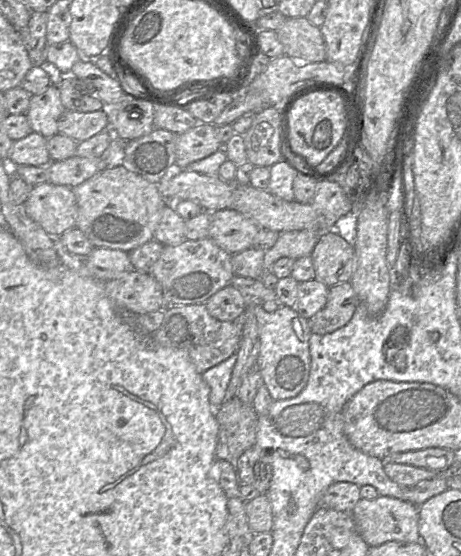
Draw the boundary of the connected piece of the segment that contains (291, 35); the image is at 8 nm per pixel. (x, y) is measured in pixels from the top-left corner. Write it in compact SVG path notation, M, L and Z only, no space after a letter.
M307 17L287 18L276 30L279 41L284 47L284 54L298 66L327 60L325 41L319 27L313 25Z

